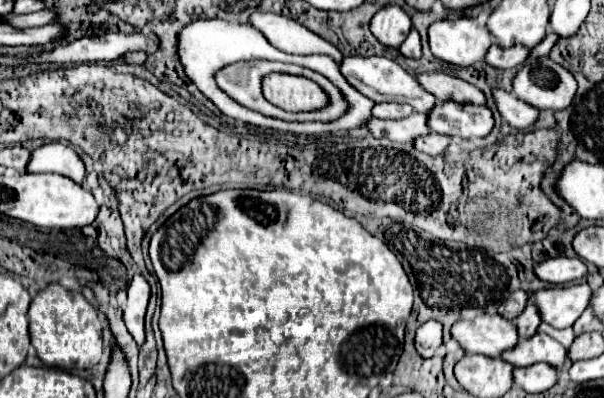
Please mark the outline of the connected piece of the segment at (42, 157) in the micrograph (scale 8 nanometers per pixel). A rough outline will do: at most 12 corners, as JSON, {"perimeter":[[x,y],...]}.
{"perimeter":[[63,143],[33,151],[29,173],[85,179],[81,157]]}

